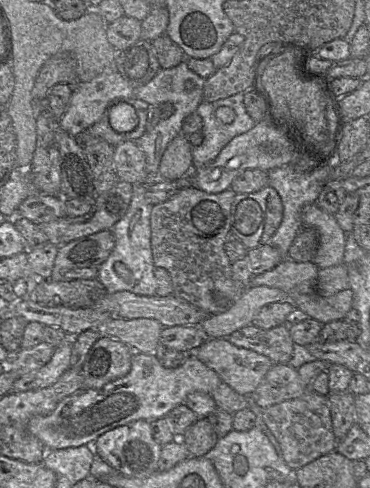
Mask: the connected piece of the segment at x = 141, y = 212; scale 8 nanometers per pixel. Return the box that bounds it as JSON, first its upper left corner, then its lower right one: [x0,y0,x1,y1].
[97,184,157,296]

